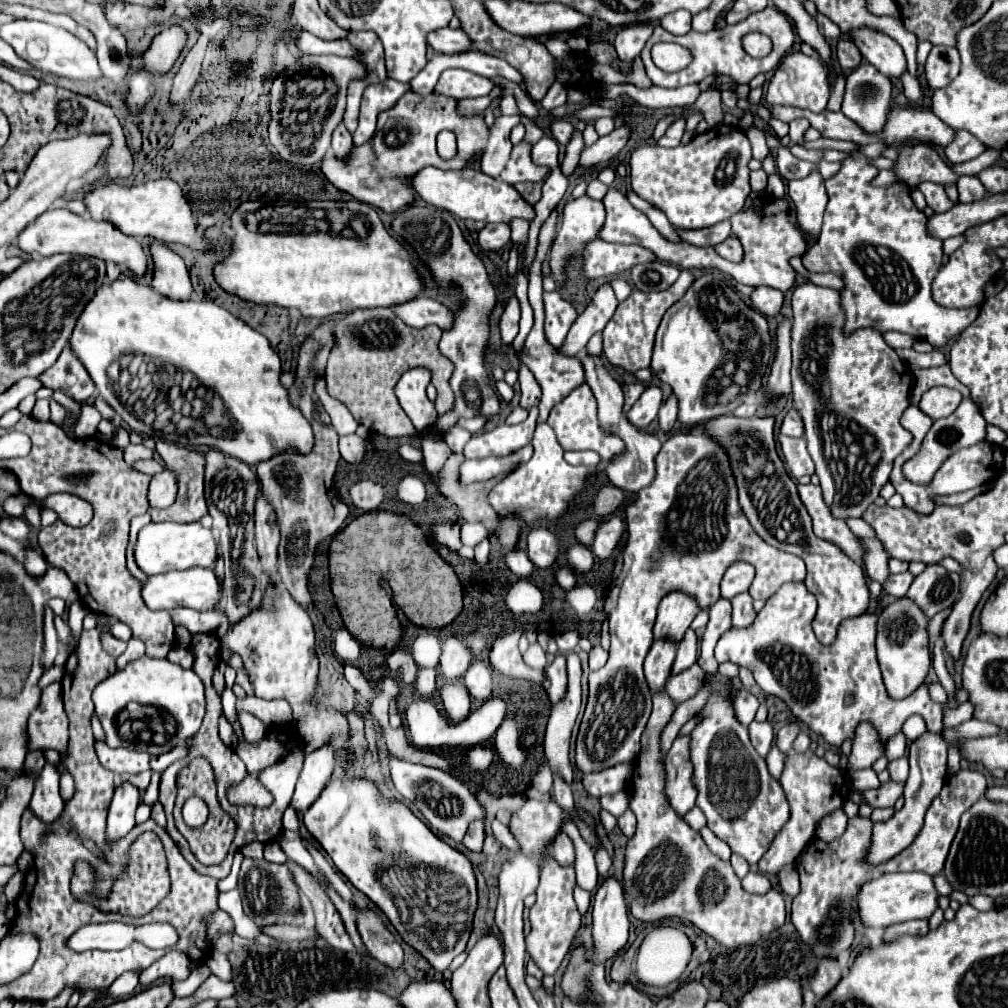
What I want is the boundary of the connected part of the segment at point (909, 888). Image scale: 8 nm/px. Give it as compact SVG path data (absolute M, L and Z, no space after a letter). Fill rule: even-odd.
M888 873L874 877L864 887L860 887L860 893L856 897L858 901L858 915L864 927L890 927L902 921L910 919L928 919L936 905L938 893L934 889L932 877L926 873Z

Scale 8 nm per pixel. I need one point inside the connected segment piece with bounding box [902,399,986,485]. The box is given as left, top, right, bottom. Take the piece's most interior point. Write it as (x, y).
(965, 426)

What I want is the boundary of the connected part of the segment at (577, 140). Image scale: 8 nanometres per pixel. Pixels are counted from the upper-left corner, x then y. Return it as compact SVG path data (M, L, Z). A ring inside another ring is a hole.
M574 131L576 137L572 137L572 141L568 143L566 147L566 157L564 161L560 163L560 171L564 177L570 177L578 165L578 159L580 159L580 151L584 149L584 143L582 143L582 133L580 131Z

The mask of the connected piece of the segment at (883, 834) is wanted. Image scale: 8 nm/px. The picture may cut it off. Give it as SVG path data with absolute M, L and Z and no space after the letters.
M926 731L916 741L910 743L910 755L908 755L908 759L910 759L910 777L904 785L906 803L888 821L874 823L872 843L870 843L870 847L866 849L866 855L864 855L864 861L868 861L874 869L880 863L896 857L900 851L904 851L914 841L918 831L922 829L924 813L928 811L928 805L932 803L936 793L940 793L940 789L944 785L944 779L946 779L946 753L948 753L948 743L944 741L942 731L940 733Z

